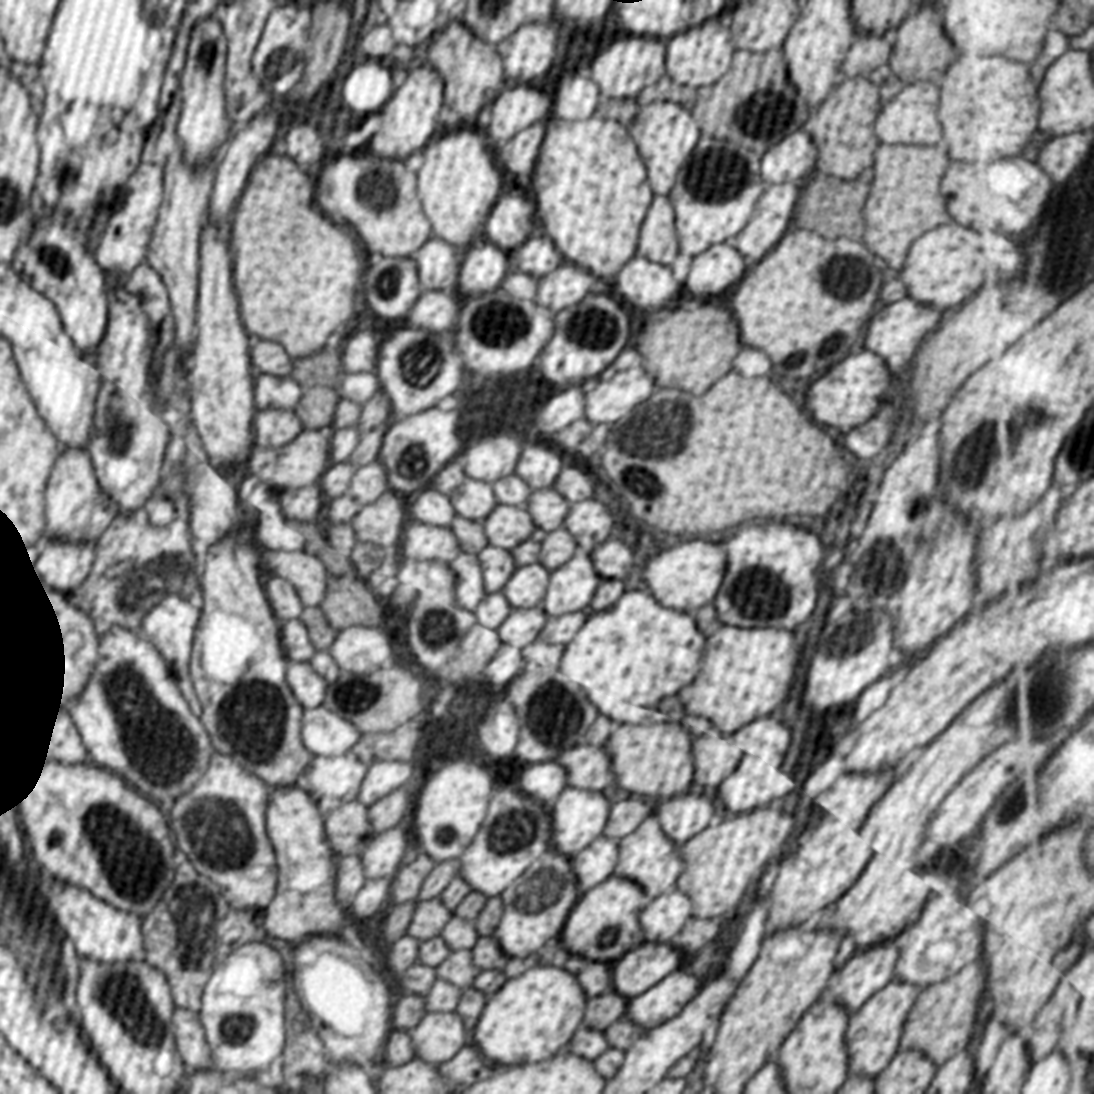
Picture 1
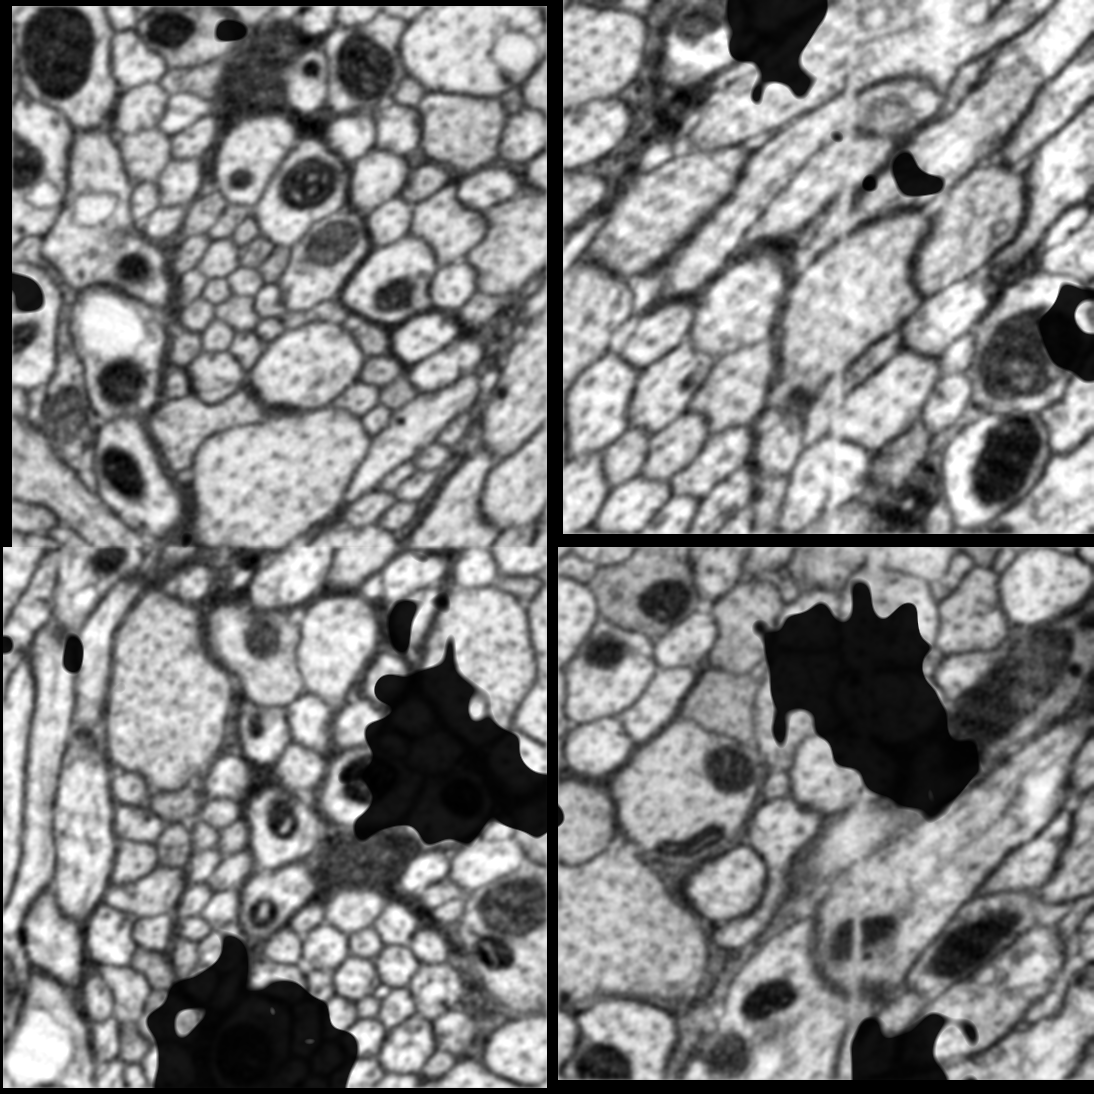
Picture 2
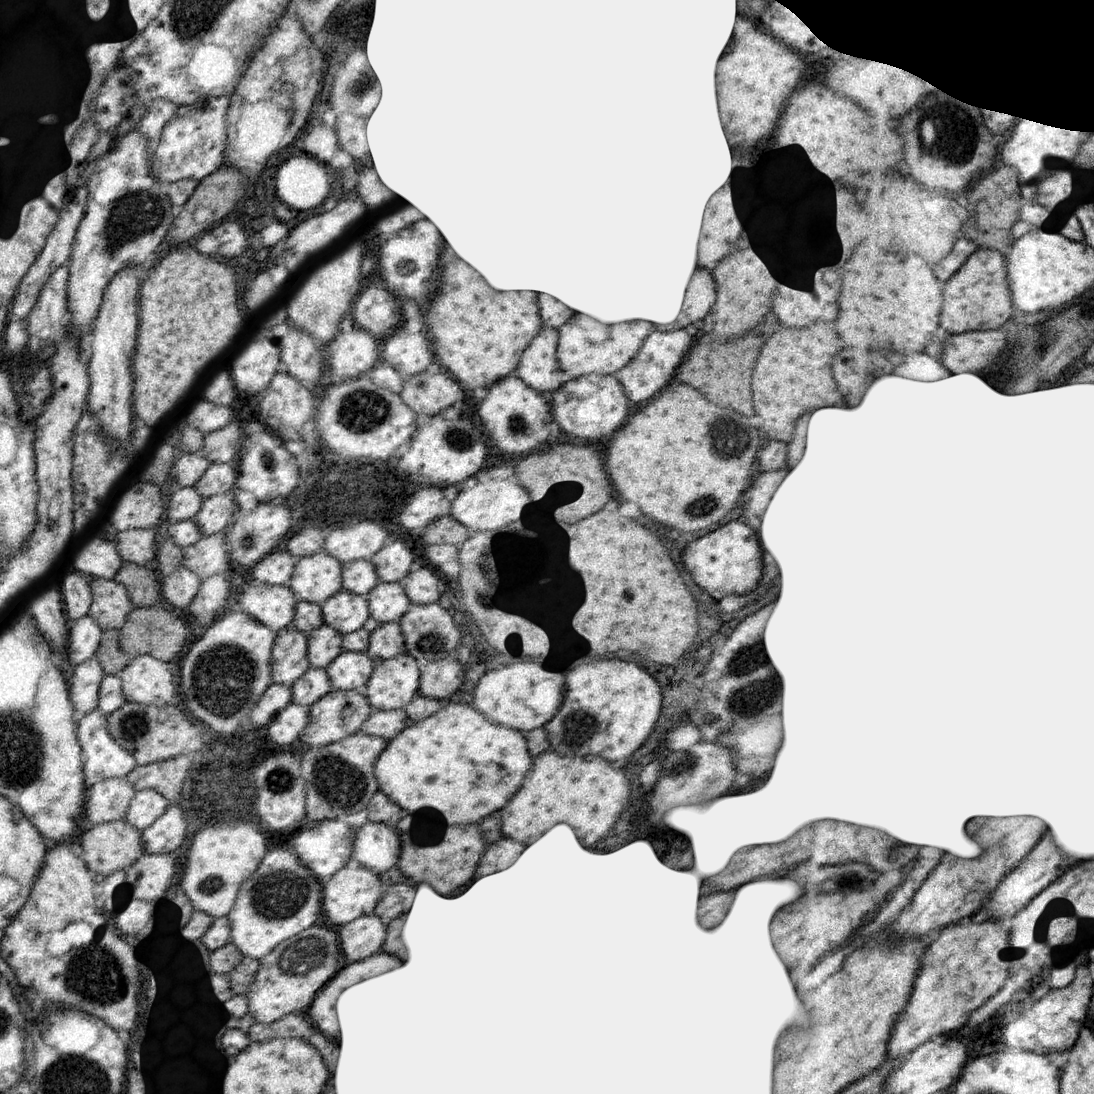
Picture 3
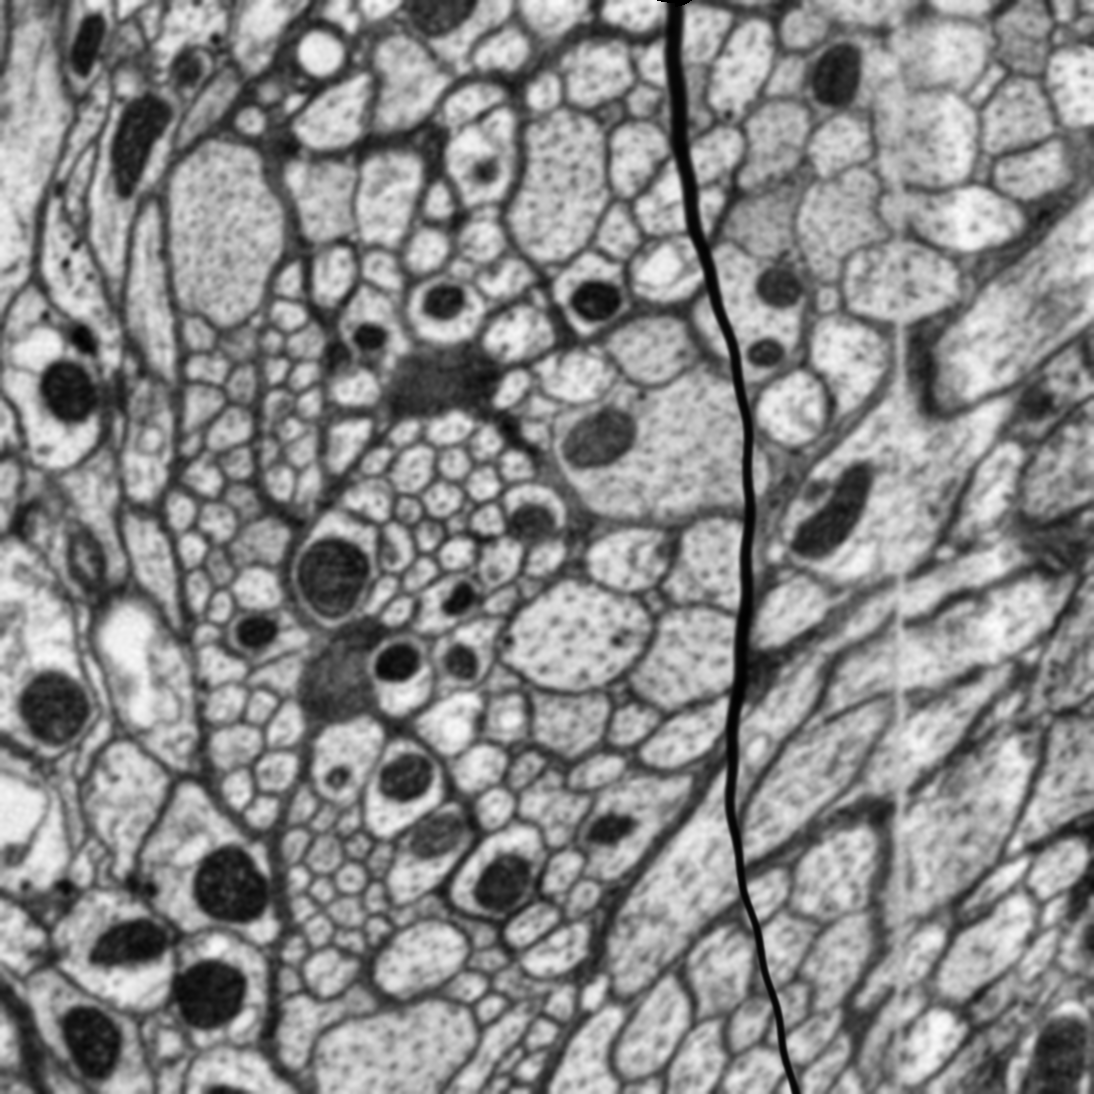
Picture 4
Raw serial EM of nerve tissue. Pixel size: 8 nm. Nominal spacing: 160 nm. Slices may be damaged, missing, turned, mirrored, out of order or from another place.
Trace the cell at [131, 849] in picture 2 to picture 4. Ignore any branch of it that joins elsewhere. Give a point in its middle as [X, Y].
[201, 403]

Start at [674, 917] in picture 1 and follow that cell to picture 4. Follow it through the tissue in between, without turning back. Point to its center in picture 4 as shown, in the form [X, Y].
[560, 874]

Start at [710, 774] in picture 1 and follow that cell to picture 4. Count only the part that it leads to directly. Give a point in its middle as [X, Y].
[630, 724]

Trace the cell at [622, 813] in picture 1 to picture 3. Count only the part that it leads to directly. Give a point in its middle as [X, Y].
[398, 899]

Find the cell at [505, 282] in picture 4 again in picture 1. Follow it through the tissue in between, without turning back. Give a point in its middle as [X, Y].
[569, 285]

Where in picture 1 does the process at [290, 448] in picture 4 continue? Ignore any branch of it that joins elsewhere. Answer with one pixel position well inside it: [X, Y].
[381, 522]

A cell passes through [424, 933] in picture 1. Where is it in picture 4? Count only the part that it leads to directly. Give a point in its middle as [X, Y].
[326, 854]

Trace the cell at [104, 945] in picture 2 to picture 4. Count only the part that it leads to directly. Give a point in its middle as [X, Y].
[202, 476]

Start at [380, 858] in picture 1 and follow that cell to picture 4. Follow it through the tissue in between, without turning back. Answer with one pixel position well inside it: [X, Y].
[277, 769]

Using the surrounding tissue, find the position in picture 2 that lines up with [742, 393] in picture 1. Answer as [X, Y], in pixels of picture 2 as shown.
[603, 869]

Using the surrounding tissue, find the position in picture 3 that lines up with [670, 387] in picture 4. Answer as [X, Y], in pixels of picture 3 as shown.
[588, 531]

